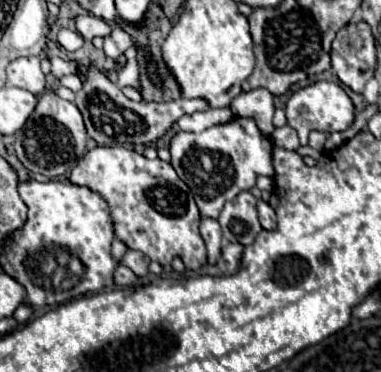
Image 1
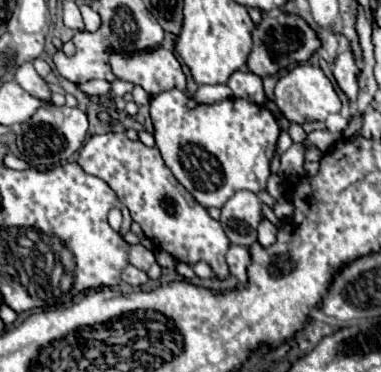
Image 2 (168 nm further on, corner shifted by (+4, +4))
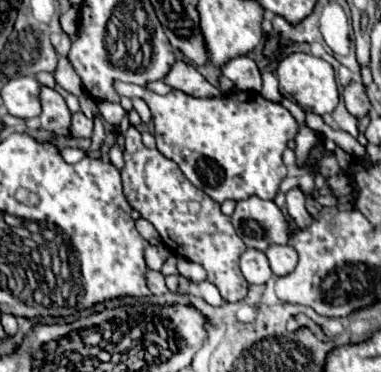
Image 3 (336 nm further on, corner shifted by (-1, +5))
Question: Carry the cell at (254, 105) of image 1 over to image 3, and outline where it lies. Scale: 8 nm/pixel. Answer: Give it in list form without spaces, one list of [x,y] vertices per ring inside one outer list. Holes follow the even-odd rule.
[[[236,57],[222,67],[222,73],[230,77],[240,91],[256,91],[262,89],[262,77],[256,63],[250,57]]]

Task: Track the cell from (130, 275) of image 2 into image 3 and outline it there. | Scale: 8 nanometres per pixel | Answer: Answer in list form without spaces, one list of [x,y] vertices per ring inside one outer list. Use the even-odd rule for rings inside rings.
[[[146,271],[146,283],[154,295],[162,295],[168,291],[168,287],[164,285],[164,275],[160,271]]]

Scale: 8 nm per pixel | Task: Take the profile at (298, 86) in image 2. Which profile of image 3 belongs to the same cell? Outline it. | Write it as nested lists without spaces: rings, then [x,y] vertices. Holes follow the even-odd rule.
[[[292,53],[288,57],[284,57],[276,69],[276,77],[280,83],[280,91],[282,95],[286,93],[292,101],[296,101],[300,107],[316,113],[316,115],[326,115],[332,113],[340,101],[338,95],[338,87],[334,81],[334,71],[332,65],[326,63],[324,59],[318,59],[314,55],[306,55],[306,53]]]

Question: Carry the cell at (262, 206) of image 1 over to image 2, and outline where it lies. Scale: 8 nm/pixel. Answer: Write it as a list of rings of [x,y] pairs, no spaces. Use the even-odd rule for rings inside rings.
[[[263,220],[259,224],[259,244],[269,248],[269,246],[273,246],[275,240],[277,240],[277,228],[269,220]]]

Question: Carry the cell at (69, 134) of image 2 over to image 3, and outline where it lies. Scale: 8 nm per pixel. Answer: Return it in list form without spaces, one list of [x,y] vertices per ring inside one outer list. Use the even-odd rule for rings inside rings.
[[[82,111],[72,115],[72,125],[70,125],[70,137],[82,139],[92,135],[92,119],[88,119]]]

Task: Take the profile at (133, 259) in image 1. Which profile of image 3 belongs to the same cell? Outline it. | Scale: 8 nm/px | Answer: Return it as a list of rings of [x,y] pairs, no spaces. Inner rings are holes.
[[[156,245],[156,247],[146,247],[144,251],[144,259],[146,259],[146,265],[154,271],[160,271],[164,259],[170,255],[170,249],[166,249],[164,245]]]

